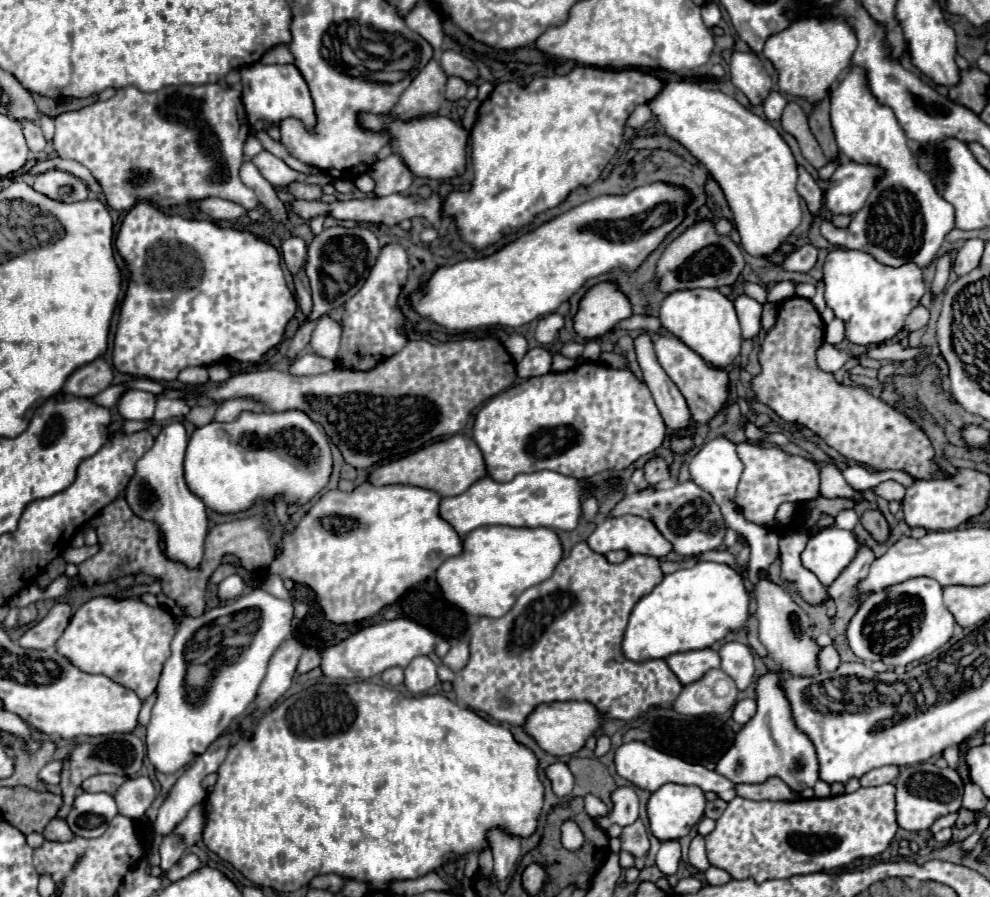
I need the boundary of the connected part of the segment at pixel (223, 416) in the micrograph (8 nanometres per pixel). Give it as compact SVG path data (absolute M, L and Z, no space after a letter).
M226 400L226 402L218 404L218 410L216 410L212 420L216 420L216 422L232 422L244 410L258 412L258 410L264 410L264 406L262 404L252 404L252 400Z

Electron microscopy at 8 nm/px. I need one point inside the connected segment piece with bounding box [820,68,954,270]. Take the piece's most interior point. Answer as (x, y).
(905, 220)

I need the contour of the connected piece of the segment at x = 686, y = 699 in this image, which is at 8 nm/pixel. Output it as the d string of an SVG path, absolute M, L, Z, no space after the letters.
M708 670L700 680L684 686L674 710L686 716L724 714L738 700L738 688L722 670Z

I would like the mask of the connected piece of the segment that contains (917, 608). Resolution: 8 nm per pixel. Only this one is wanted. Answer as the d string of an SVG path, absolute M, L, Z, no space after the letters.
M910 578L902 584L886 588L884 592L874 592L872 596L866 596L864 602L860 604L858 612L850 620L846 636L848 636L848 644L850 644L852 652L860 660L864 660L864 662L882 660L884 664L894 668L894 666L906 666L910 662L922 660L922 658L930 656L932 652L936 652L938 648L942 648L952 638L954 624L956 624L954 616L942 602L942 586L932 578Z

